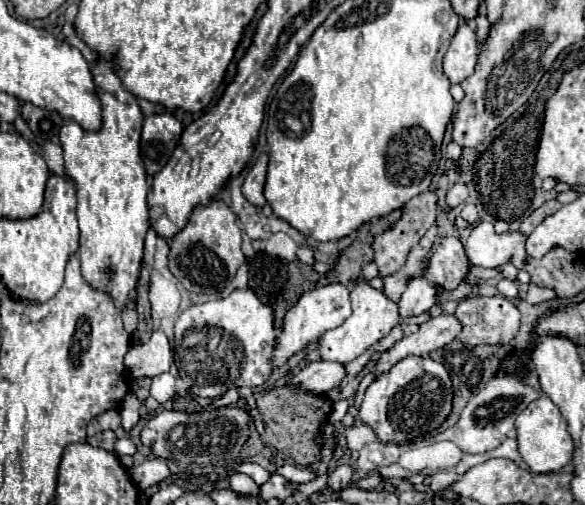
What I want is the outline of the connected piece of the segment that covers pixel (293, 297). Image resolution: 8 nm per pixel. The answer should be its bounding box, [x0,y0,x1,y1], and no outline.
[248,253,320,327]

